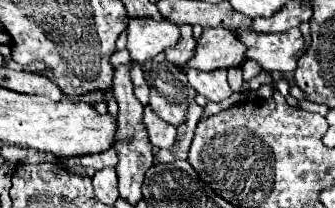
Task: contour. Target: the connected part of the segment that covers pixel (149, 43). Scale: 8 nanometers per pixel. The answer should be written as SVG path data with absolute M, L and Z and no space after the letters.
M131 19L127 25L127 49L135 63L145 63L181 39L179 25L171 19Z

